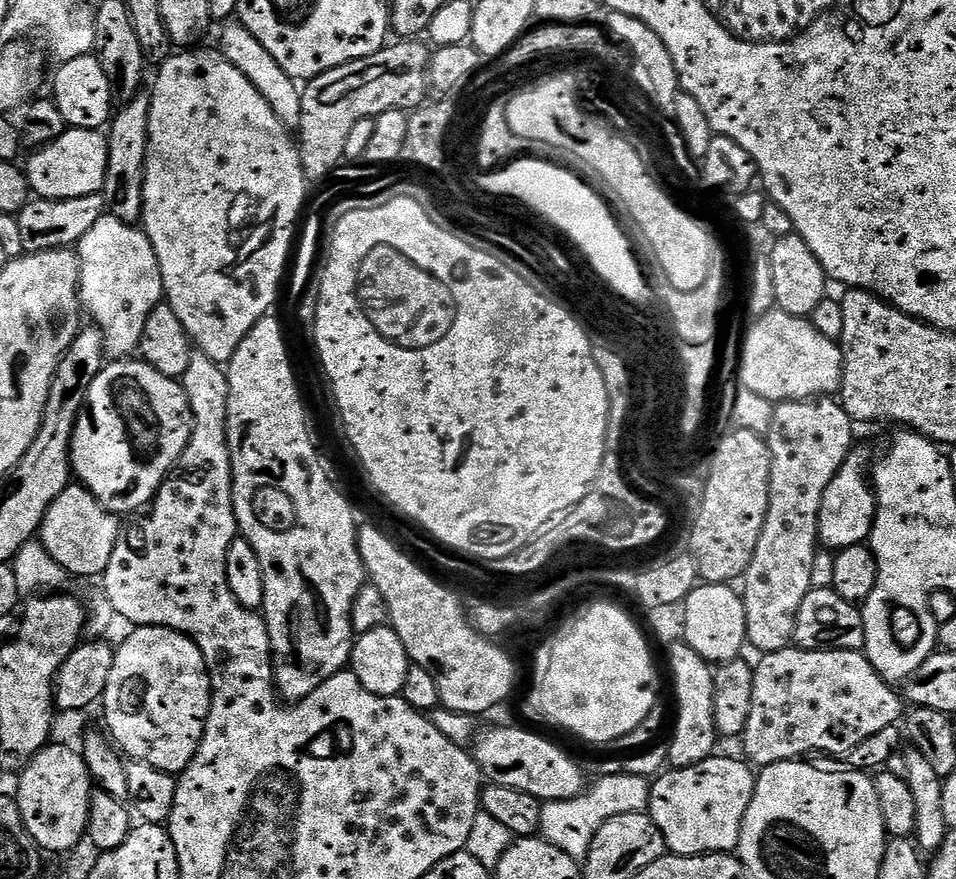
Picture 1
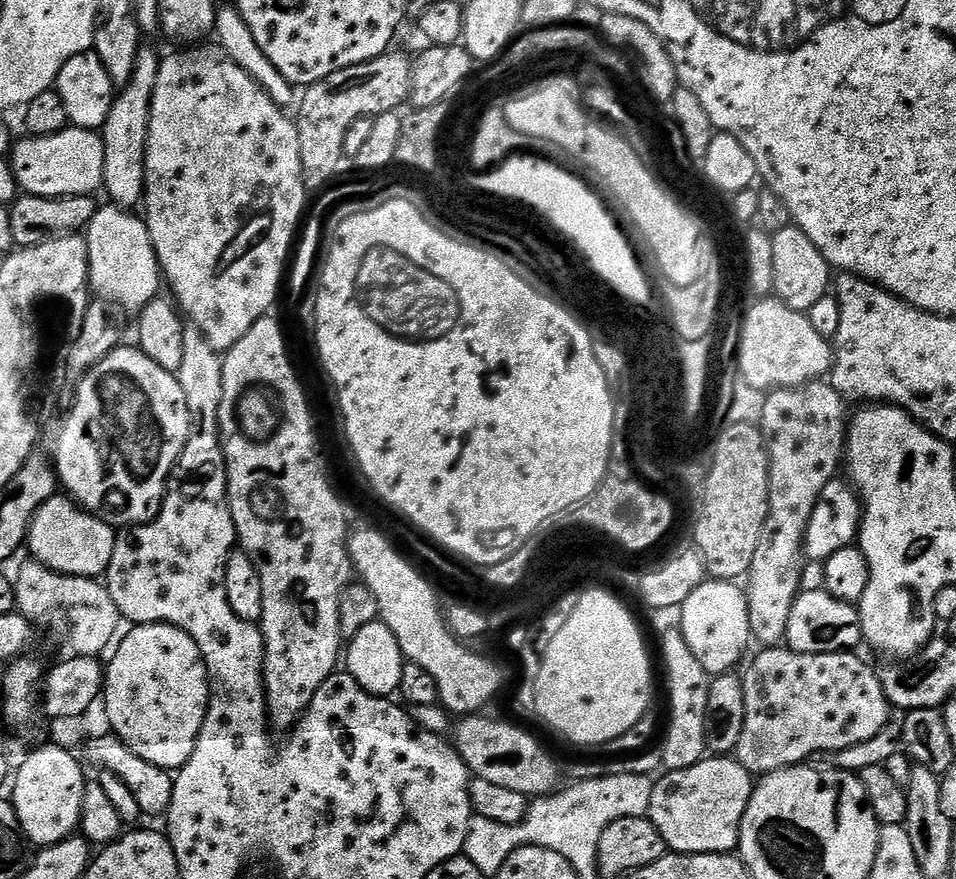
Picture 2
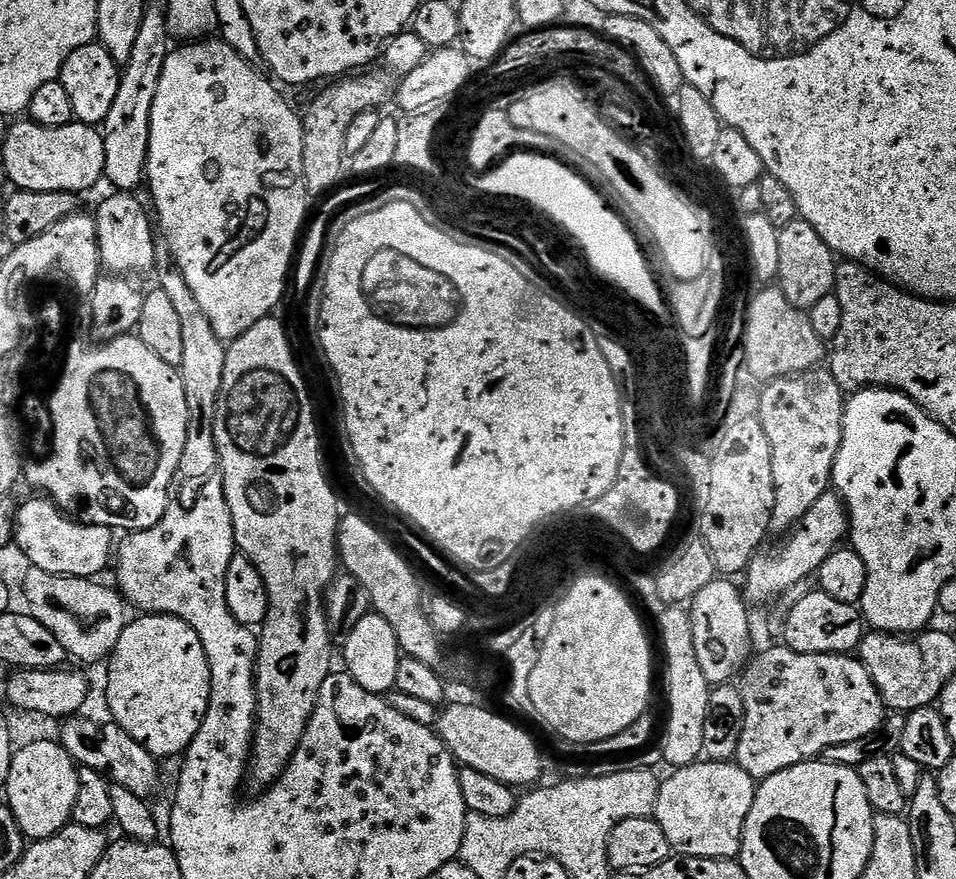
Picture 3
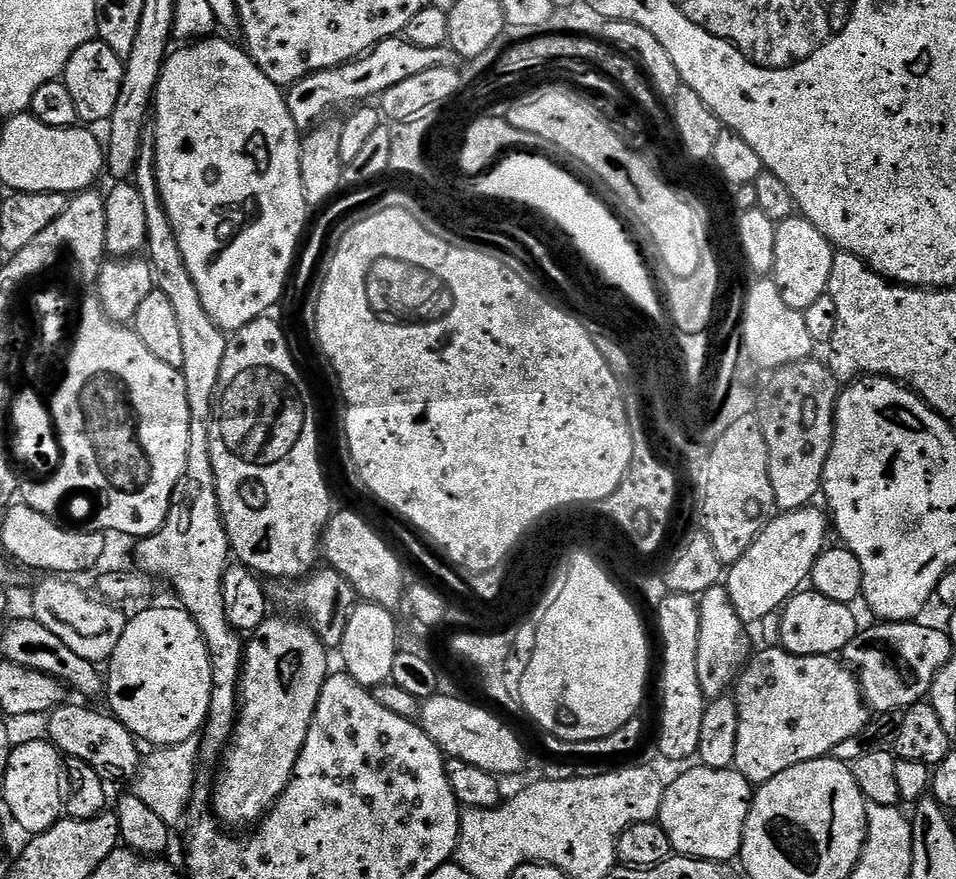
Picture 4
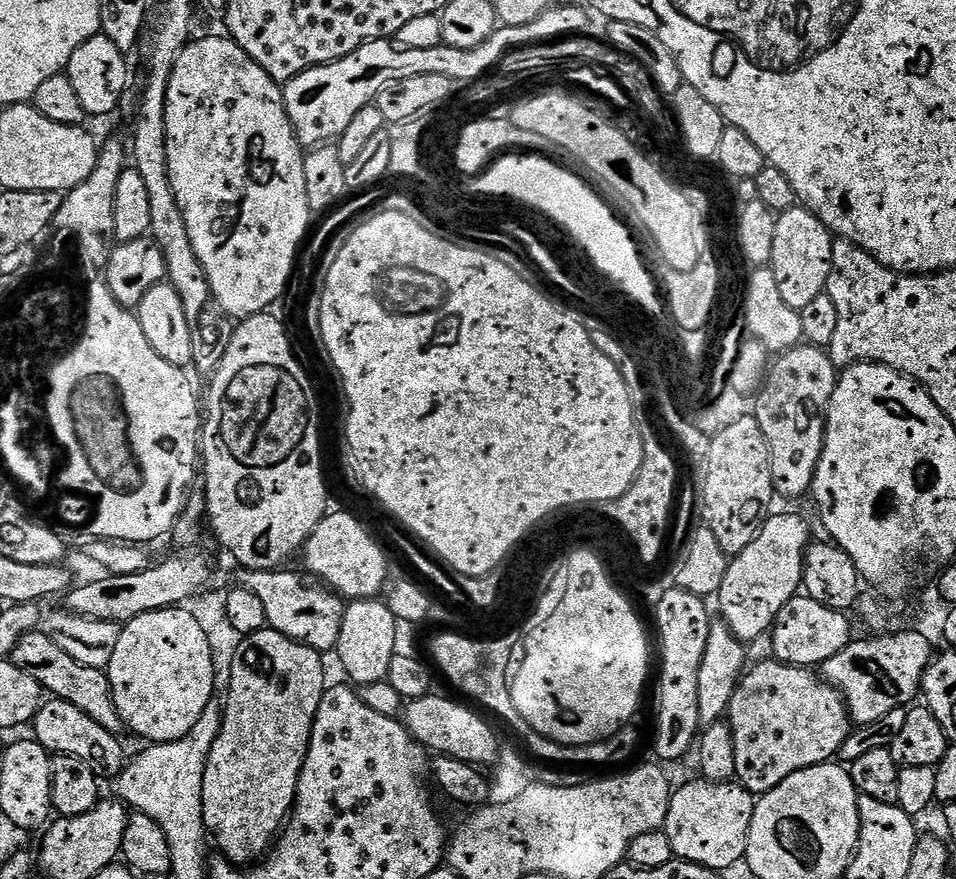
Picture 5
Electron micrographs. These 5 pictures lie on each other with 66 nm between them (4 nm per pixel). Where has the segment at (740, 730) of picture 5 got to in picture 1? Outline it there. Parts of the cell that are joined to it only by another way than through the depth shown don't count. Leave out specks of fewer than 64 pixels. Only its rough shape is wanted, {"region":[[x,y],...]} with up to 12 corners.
{"region":[[861,651],[765,653],[755,767],[853,753],[903,697]]}

